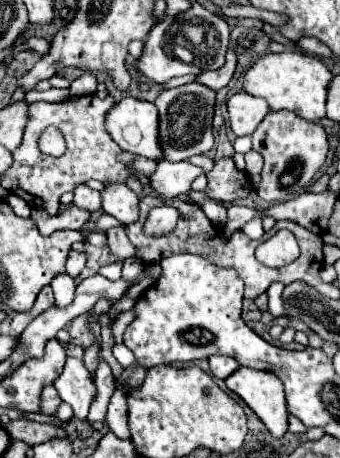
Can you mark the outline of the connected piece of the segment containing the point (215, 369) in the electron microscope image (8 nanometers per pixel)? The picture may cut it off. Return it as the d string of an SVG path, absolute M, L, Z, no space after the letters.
M210 356L208 358L210 362L210 372L216 376L216 378L228 378L240 364L236 364L236 360L232 360L230 356Z

